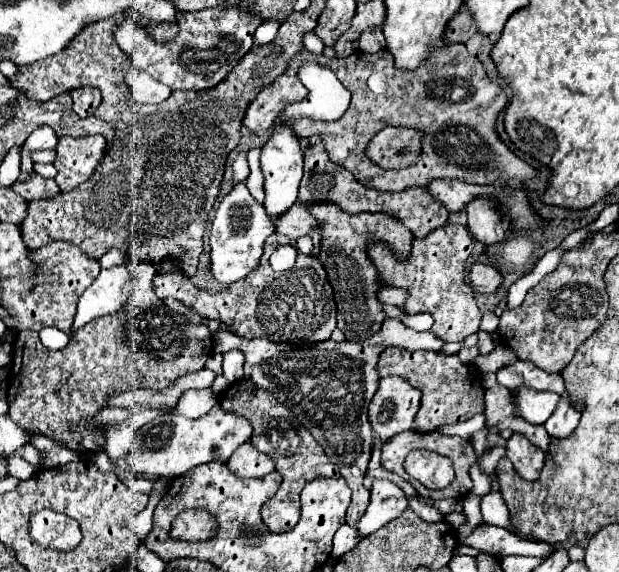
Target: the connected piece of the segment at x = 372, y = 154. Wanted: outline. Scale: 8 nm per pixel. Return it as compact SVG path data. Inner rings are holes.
M385 128L369 144L367 156L381 168L399 170L419 158L419 134L409 128Z

